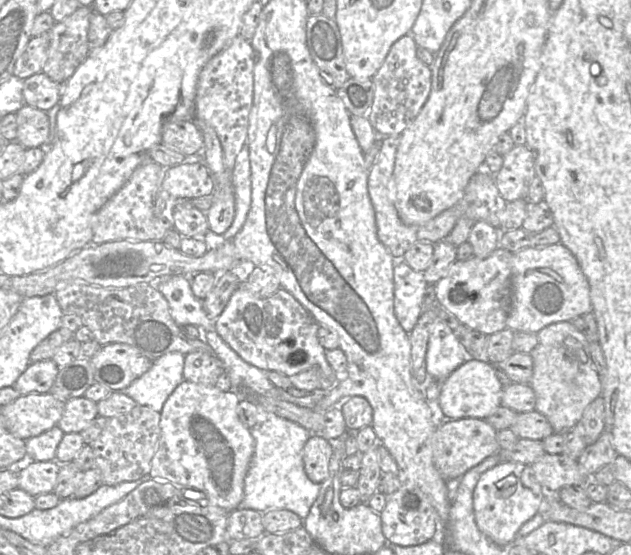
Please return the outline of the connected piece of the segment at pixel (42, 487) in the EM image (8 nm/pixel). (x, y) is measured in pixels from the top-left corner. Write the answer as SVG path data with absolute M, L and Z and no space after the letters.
M32 461L18 473L19 487L33 497L54 490L61 464L57 461Z

